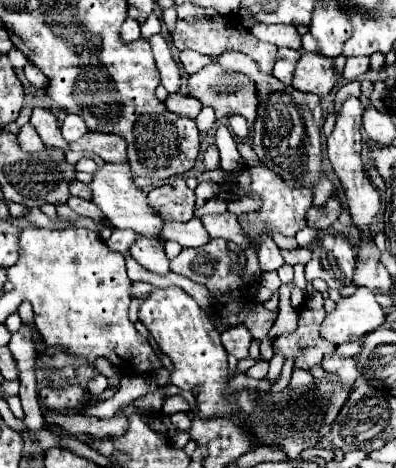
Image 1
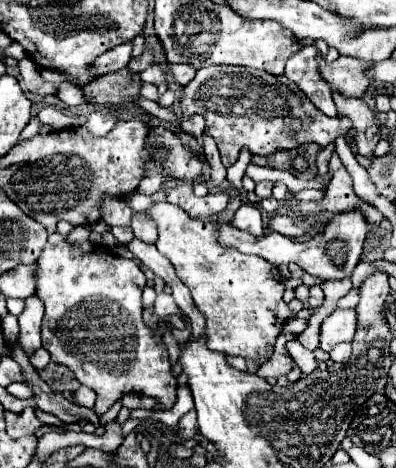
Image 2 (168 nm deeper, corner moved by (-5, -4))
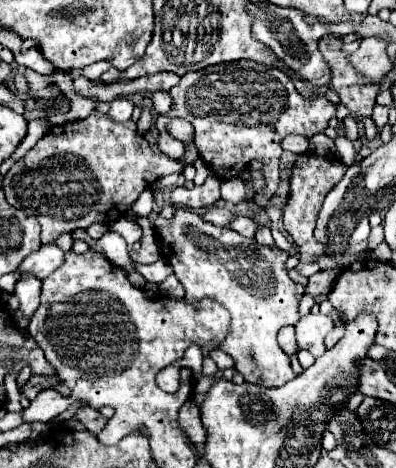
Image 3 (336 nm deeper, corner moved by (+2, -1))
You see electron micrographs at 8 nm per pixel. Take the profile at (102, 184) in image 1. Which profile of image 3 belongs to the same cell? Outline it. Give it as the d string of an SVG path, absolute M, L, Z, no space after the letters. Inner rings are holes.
M173 205L173 217L155 225L155 235L161 243L163 255L173 267L175 277L185 289L185 301L197 303L205 297L221 303L231 315L231 329L219 343L205 343L203 353L221 349L235 361L235 369L245 381L279 387L295 377L289 357L277 345L277 331L299 321L297 309L303 297L303 285L289 279L285 261L289 253L273 251L259 245L255 239L205 221L199 213Z

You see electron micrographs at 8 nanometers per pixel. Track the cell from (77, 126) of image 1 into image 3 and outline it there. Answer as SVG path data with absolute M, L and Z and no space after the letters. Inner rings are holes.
M117 97L109 103L109 111L107 111L107 117L111 117L111 121L117 121L117 123L123 123L127 119L131 119L131 113L133 113L133 103L125 97Z

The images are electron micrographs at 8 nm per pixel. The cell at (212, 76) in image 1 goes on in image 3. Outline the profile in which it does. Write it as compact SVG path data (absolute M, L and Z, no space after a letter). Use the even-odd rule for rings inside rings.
M237 61L237 71L205 67L185 73L169 95L173 97L173 109L167 117L179 117L193 125L199 155L221 181L237 177L253 157L263 159L267 187L255 197L259 207L267 205L279 185L281 139L289 133L299 133L307 139L323 133L335 115L333 103L325 97L303 99L287 73L253 65L253 61Z

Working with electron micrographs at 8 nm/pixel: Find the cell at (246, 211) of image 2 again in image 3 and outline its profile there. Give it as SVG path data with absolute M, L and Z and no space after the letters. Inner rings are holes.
M211 207L207 213L203 213L205 215L205 221L213 221L215 225L223 225L223 227L227 227L237 215L233 213L233 211L229 211L229 209L225 209L225 207Z

